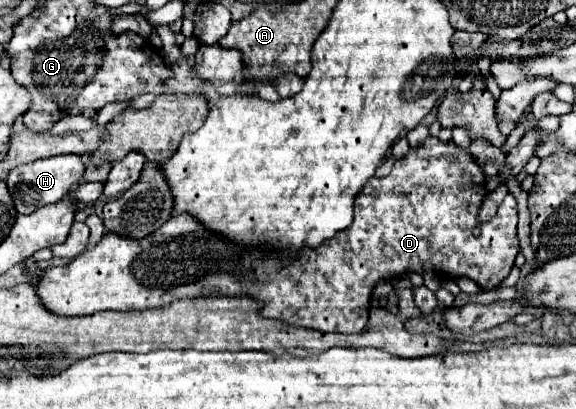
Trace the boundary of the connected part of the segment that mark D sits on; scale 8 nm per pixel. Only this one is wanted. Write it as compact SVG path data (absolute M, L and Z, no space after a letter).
M426 137L422 145L412 147L406 157L396 159L390 175L372 177L364 185L362 193L354 201L354 221L348 229L336 233L332 239L318 247L302 247L296 257L284 263L284 257L268 249L266 245L248 247L234 243L220 233L206 229L190 213L172 215L156 233L148 237L132 239L116 233L104 233L104 237L92 249L80 253L74 261L60 267L48 267L36 285L44 307L58 315L90 315L106 309L114 311L142 311L152 307L170 305L174 299L184 297L236 297L244 295L262 303L260 315L276 319L294 327L308 327L318 331L358 333L368 323L368 307L374 287L380 281L392 281L408 273L434 271L438 277L468 277L482 289L494 289L508 277L518 255L516 237L516 199L508 195L494 219L480 223L478 211L488 197L486 177L474 155L454 141L440 141L438 137Z

